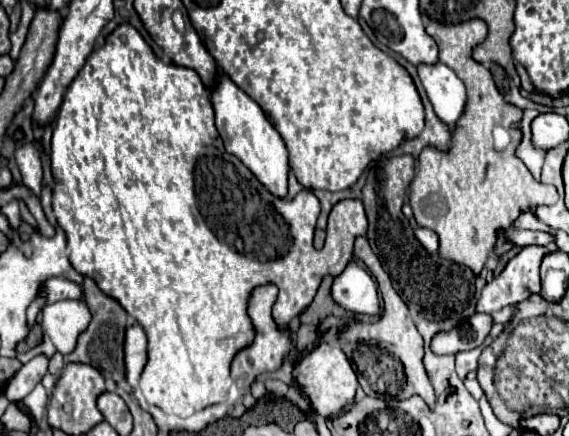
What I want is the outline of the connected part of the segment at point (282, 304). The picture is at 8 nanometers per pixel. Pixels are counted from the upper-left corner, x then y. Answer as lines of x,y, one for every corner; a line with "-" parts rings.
121,24
115,32
109,34
109,40
101,48
95,48
93,54
87,58
83,70
77,74
77,78
71,82
63,96
63,104
57,114
57,122
53,128
53,140
51,140
51,168
55,178
55,194
53,194
53,212
59,222
59,226
67,234
67,258
71,266
97,282
103,294
109,294
115,298
129,316
135,316
137,322
143,326
149,348
147,348
147,364
141,372
141,390
149,404
155,404
167,414
175,414
181,418
187,418
195,412
205,410
211,404
223,404
227,398
227,390
233,384
231,378
231,362
237,352
241,352
245,346
251,346
255,338
255,328
249,318
247,306
249,306
249,294
257,286
265,286
269,282
277,282
279,298
277,298
277,310
279,312
291,312
291,320
313,300
321,278
325,274
337,276
343,272
347,262
353,258
353,242
357,236
365,236
367,232
367,216
363,210
361,200
339,200
329,214
327,224
327,240
323,250
313,248
313,230
317,222
317,196
311,190
301,190
295,198
277,198
275,194
269,194
265,186
253,176
253,172
233,154
229,154
223,148
221,136
215,126
215,114
211,106
209,92
205,90
199,74
191,68
181,68
175,64
161,62
149,44
141,38
141,34
129,26

